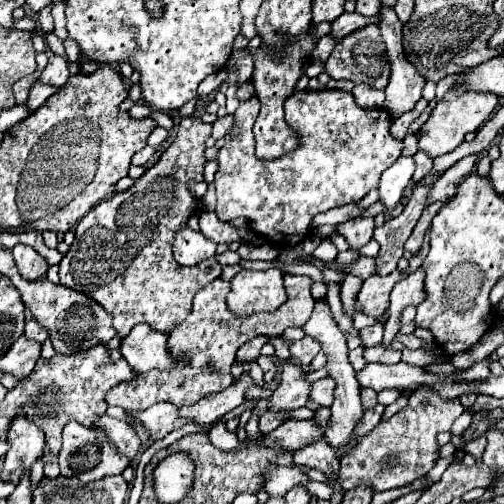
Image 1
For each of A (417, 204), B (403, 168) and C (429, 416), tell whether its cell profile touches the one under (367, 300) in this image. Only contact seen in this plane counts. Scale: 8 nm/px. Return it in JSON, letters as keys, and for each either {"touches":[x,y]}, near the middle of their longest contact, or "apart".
{"A":{"touches":[385,274]},"B":"apart","C":"apart"}

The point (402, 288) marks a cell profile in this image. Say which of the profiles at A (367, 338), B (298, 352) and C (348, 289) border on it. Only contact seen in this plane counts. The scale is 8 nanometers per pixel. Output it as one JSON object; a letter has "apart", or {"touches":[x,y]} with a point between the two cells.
{"A":{"touches":[382,334]},"B":"apart","C":"apart"}

